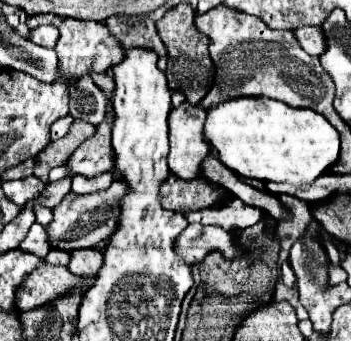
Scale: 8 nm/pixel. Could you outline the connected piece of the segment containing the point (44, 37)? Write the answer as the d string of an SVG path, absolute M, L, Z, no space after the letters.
M37 27L37 29L33 29L31 33L29 33L29 41L35 41L37 45L41 45L41 47L49 47L49 49L53 49L55 47L55 43L57 43L57 35L59 35L59 31L55 29L55 27Z

